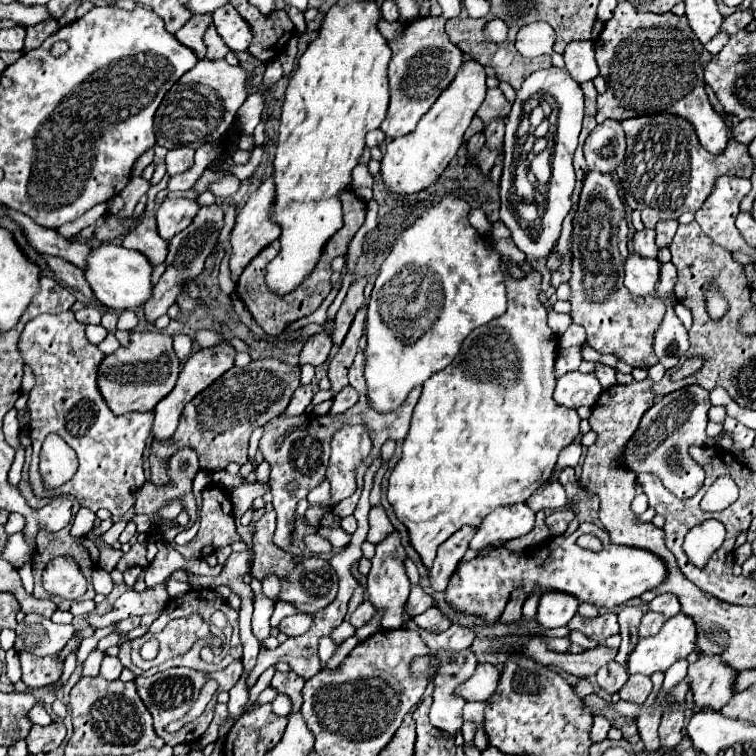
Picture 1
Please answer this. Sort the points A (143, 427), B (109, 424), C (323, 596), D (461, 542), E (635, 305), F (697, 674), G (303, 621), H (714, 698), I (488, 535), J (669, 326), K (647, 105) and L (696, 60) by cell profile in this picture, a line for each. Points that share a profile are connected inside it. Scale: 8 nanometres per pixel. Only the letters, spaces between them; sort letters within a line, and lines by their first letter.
A B
C
D
E
F H
G
I
J
K L

